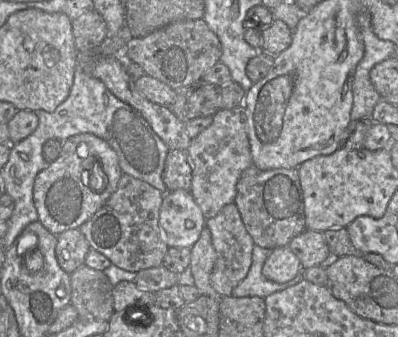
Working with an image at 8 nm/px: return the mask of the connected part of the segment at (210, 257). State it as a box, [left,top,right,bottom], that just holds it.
[190,227,222,299]

